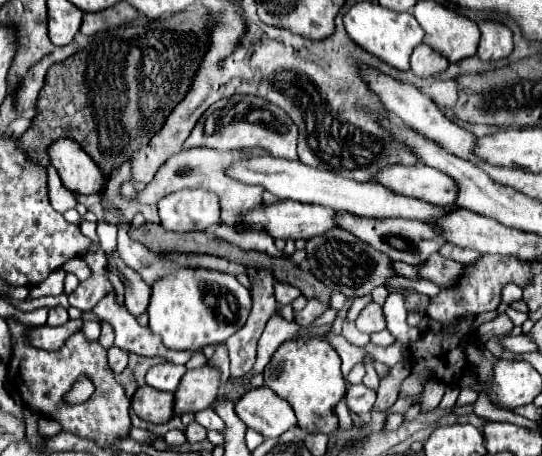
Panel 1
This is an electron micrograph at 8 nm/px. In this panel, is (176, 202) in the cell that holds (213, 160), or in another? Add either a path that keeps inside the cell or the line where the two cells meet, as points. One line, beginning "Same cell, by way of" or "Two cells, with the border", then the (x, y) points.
Two cells, with the border (158, 204), (163, 197), (171, 193), (176, 193), (183, 189), (195, 190), (203, 188), (204, 190), (212, 191), (219, 198), (220, 222)

